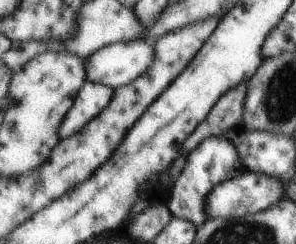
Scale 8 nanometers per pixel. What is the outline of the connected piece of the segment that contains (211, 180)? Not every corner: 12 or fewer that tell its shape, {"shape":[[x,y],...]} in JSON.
{"shape":[[225,136],[188,156],[169,208],[200,227],[213,189],[249,172]]}

